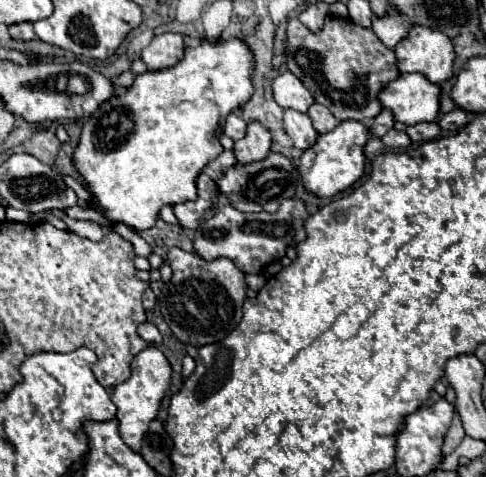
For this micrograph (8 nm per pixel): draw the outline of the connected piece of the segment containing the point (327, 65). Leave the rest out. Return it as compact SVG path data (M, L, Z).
M327 16L325 28L317 34L307 32L297 18L287 28L287 68L315 96L315 102L327 106L337 120L371 120L383 106L379 94L399 76L395 54L377 38L371 28L351 24L349 20Z

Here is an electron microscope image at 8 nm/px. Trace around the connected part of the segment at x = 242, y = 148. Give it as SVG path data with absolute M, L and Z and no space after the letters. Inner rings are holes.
M251 122L247 126L247 134L243 140L235 142L235 156L239 164L251 164L251 162L259 162L269 154L271 148L271 132L267 132L267 128L263 128L259 122Z

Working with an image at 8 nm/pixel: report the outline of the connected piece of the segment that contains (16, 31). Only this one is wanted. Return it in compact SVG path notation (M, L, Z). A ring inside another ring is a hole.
M21 22L21 24L11 24L9 26L9 34L15 40L33 40L35 32L33 32L33 24L31 22Z

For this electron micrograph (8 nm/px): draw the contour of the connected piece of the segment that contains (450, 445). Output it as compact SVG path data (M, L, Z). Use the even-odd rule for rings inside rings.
M455 414L455 416L453 416L453 422L451 422L451 428L449 428L447 436L445 436L443 454L445 454L445 456L447 456L447 454L451 454L451 452L461 444L461 440L463 440L463 438L465 438L465 436L463 436L461 420L459 420L459 414Z

